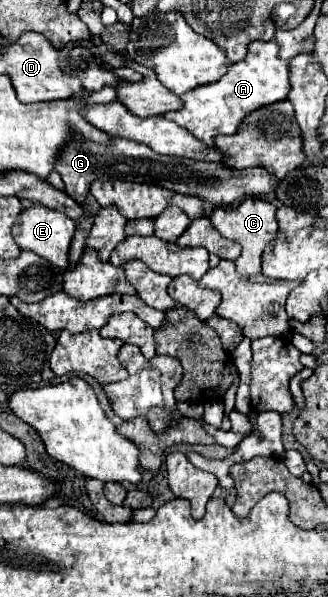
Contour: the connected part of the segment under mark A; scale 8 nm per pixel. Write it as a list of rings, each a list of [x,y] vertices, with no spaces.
[[[274,40],[270,42],[250,42],[248,54],[244,60],[230,64],[228,72],[212,84],[198,86],[186,94],[182,94],[182,110],[166,112],[164,118],[176,122],[178,126],[186,128],[190,134],[194,134],[200,142],[204,142],[208,148],[214,146],[214,136],[218,134],[234,134],[238,130],[238,124],[242,122],[242,116],[248,116],[250,112],[274,104],[278,100],[286,100],[290,92],[288,82],[288,62],[278,58],[278,44]]]

